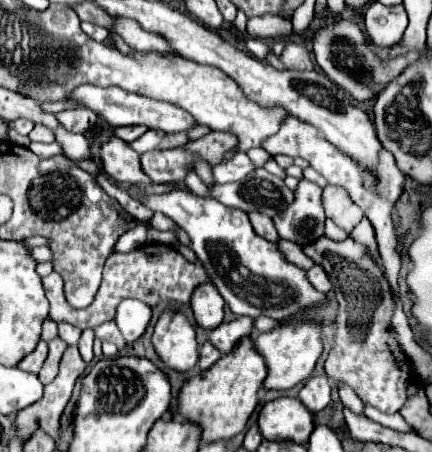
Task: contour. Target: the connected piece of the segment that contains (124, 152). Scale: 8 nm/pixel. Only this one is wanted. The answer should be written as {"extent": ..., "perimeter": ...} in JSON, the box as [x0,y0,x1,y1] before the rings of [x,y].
{"extent":[100,137,152,185],"perimeter":[[[110,137],[102,141],[102,149],[100,149],[100,157],[102,157],[102,167],[104,171],[118,183],[140,183],[140,185],[150,185],[152,181],[148,181],[148,177],[144,175],[142,167],[140,167],[140,155],[136,155],[132,151],[132,147],[128,147],[122,139]]]}

